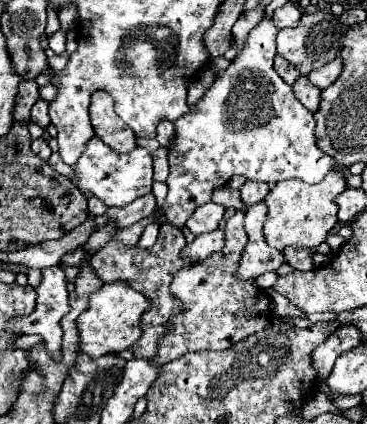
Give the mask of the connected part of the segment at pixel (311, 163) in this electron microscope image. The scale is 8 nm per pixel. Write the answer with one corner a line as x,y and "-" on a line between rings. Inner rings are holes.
262,17
250,31
242,51
196,103
196,111
190,107
188,115
174,121
176,141
168,151
168,195
162,205
166,221
174,227
186,225
194,209
208,203
212,191
226,185
234,175
264,183
284,179
320,183
336,169
334,159
316,147
314,115
294,99
292,87
272,67
276,33
274,21

